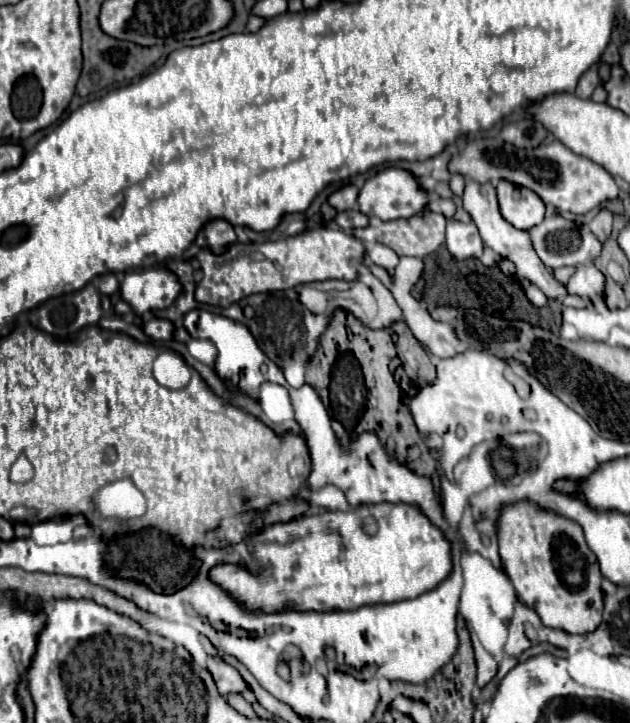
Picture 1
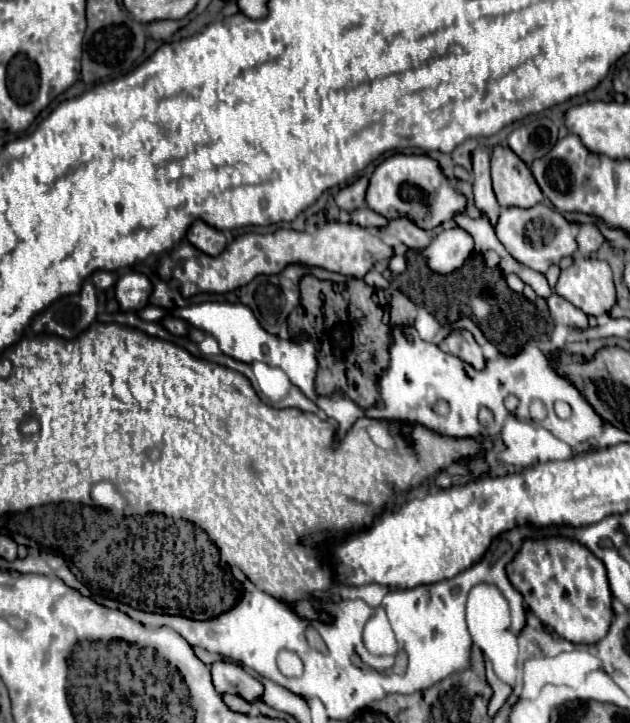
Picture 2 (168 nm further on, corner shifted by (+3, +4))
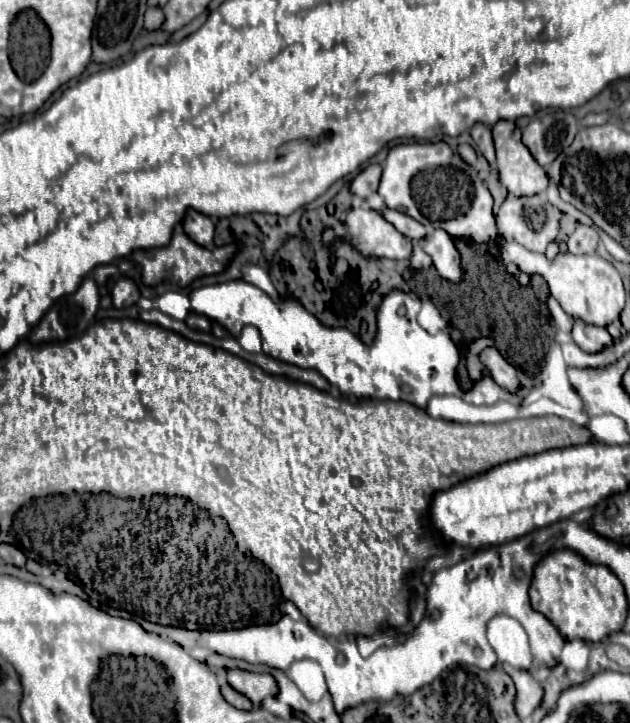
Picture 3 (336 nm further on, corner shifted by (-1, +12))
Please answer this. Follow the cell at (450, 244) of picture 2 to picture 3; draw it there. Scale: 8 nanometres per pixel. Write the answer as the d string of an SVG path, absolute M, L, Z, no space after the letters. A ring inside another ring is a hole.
M434 230L424 240L424 250L432 256L434 266L438 274L448 282L460 282L462 280L462 268L460 268L460 254L454 248L452 236L446 232Z

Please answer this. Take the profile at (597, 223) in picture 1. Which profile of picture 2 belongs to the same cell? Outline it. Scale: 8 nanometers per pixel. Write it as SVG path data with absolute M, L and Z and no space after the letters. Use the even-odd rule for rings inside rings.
M582 224L578 234L578 244L580 244L580 252L588 256L590 252L592 254L598 252L598 248L604 244L604 236L596 224Z

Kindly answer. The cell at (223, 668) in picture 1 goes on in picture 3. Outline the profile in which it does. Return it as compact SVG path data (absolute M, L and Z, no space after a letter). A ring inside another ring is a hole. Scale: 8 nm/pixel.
M228 670L228 684L252 700L252 704L260 704L266 696L276 696L278 686L270 674L254 674L246 670Z

